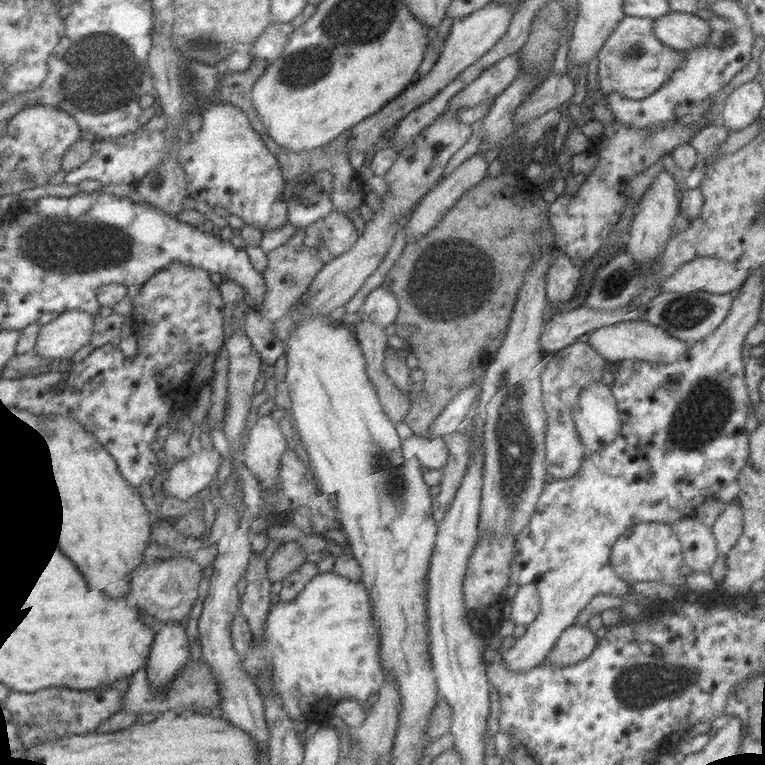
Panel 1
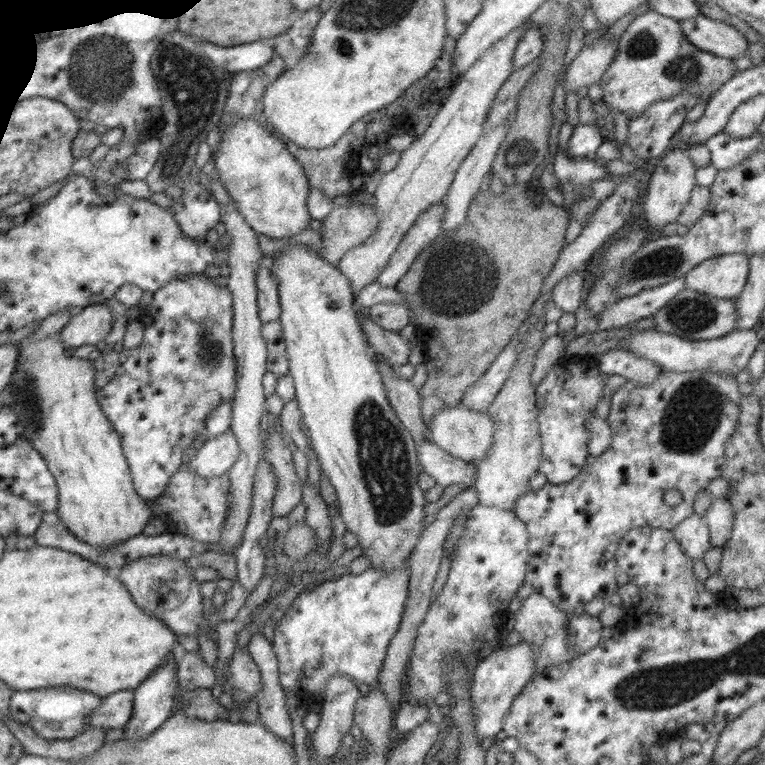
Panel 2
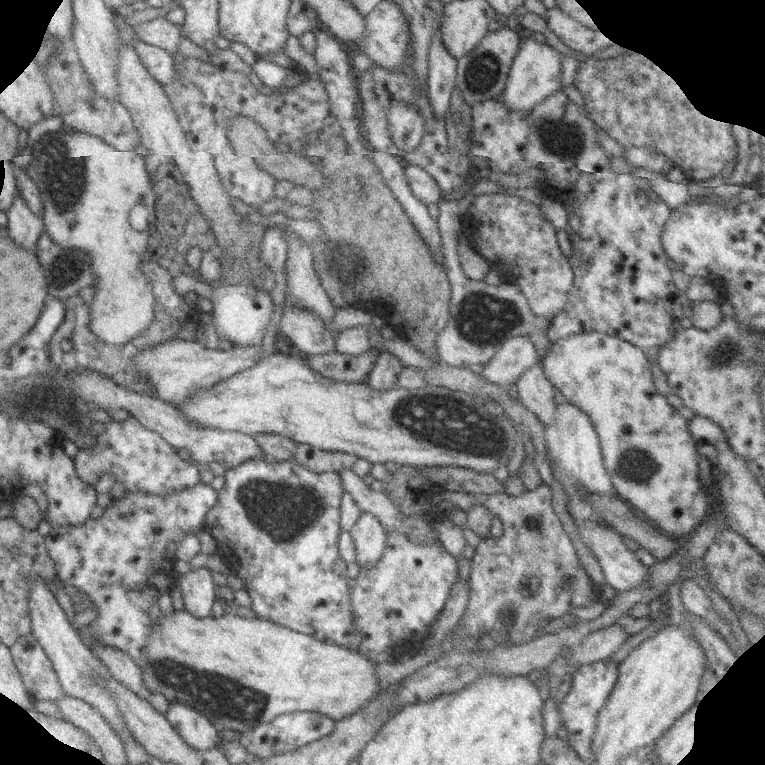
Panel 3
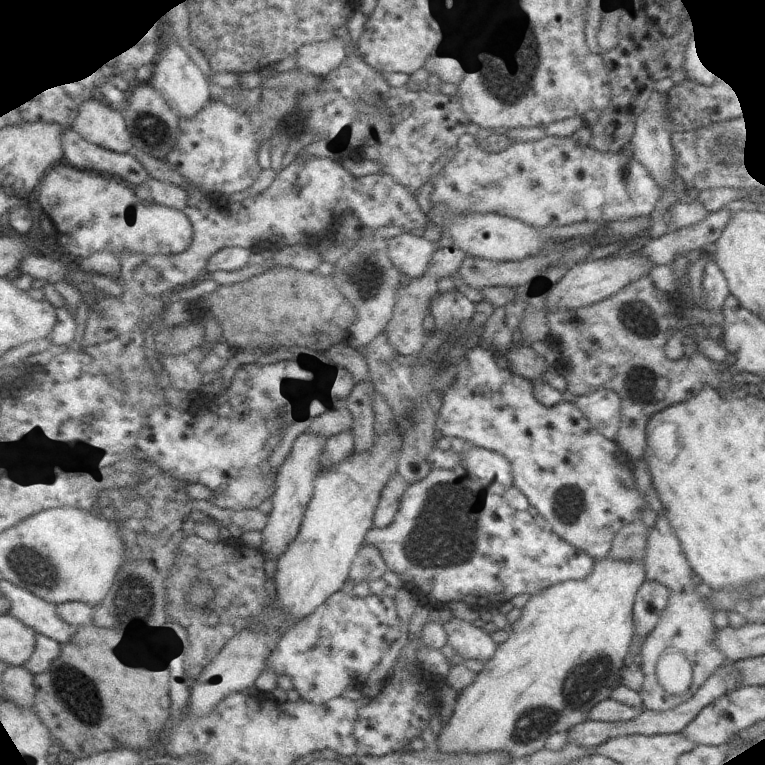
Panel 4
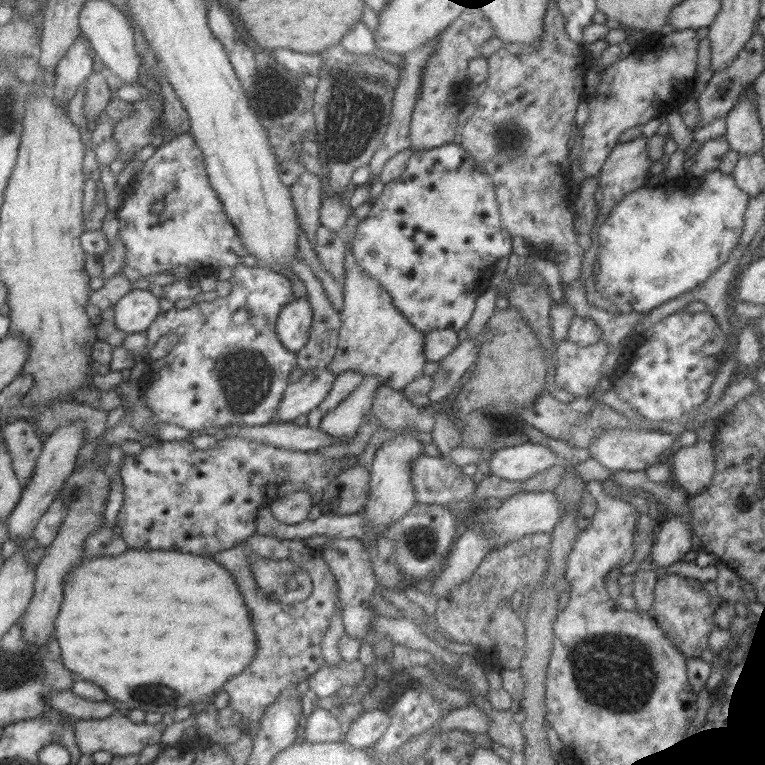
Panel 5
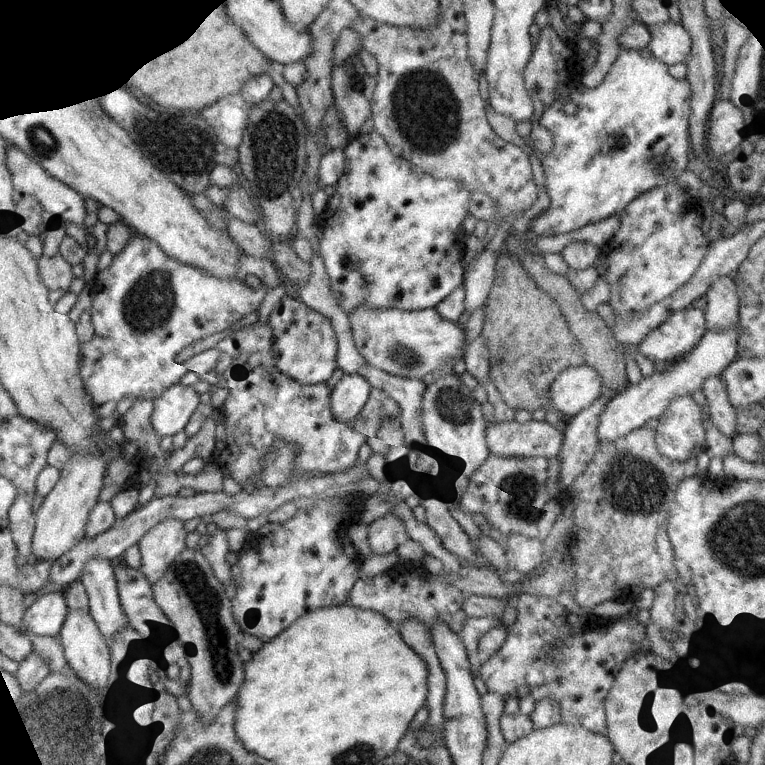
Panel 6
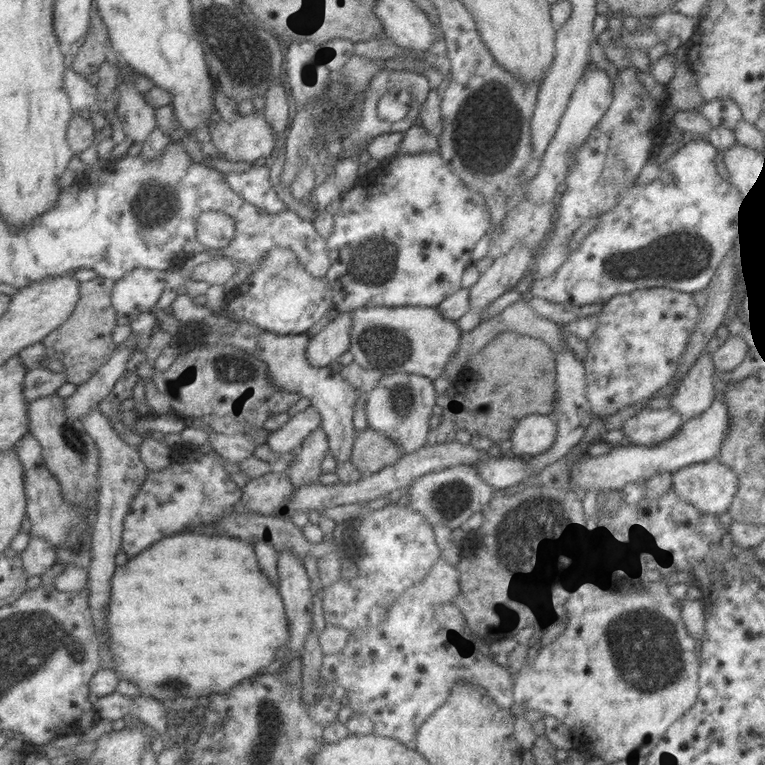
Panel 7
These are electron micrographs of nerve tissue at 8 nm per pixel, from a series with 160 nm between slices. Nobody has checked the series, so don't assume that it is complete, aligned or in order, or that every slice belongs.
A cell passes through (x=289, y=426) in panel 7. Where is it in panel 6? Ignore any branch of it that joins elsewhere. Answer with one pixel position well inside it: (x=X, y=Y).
(x=379, y=406)

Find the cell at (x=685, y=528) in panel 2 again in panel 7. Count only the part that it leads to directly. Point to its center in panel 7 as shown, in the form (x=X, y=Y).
(x=695, y=394)

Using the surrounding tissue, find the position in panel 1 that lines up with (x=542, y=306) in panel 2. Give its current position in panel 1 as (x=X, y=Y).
(x=537, y=308)

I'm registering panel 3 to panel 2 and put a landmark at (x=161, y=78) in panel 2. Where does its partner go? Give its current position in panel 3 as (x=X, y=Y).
(x=17, y=417)

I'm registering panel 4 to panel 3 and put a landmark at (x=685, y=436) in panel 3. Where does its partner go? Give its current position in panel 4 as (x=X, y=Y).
(x=564, y=147)

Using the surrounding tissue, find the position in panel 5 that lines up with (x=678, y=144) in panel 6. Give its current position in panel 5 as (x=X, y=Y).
(x=724, y=282)

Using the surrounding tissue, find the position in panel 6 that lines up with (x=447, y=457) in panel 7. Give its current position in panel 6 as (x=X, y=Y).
(x=513, y=435)

